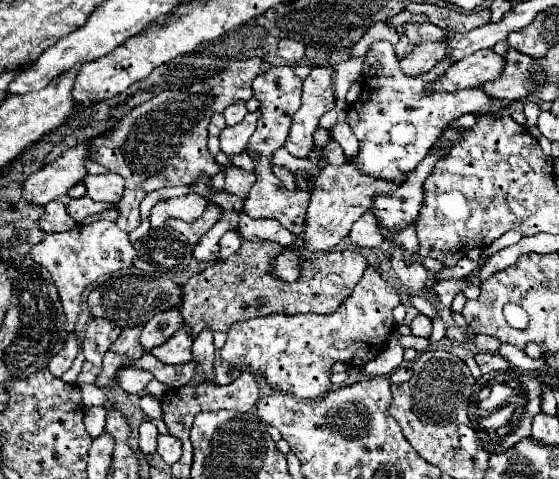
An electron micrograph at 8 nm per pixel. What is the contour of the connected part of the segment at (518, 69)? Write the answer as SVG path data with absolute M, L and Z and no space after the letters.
M510 46L508 54L506 54L506 64L504 64L500 76L492 82L480 84L480 88L490 98L496 98L496 100L506 100L506 102L522 100L536 88L536 82L532 82L530 74L528 74L530 62L532 62L532 58L528 58L526 54L522 54Z

